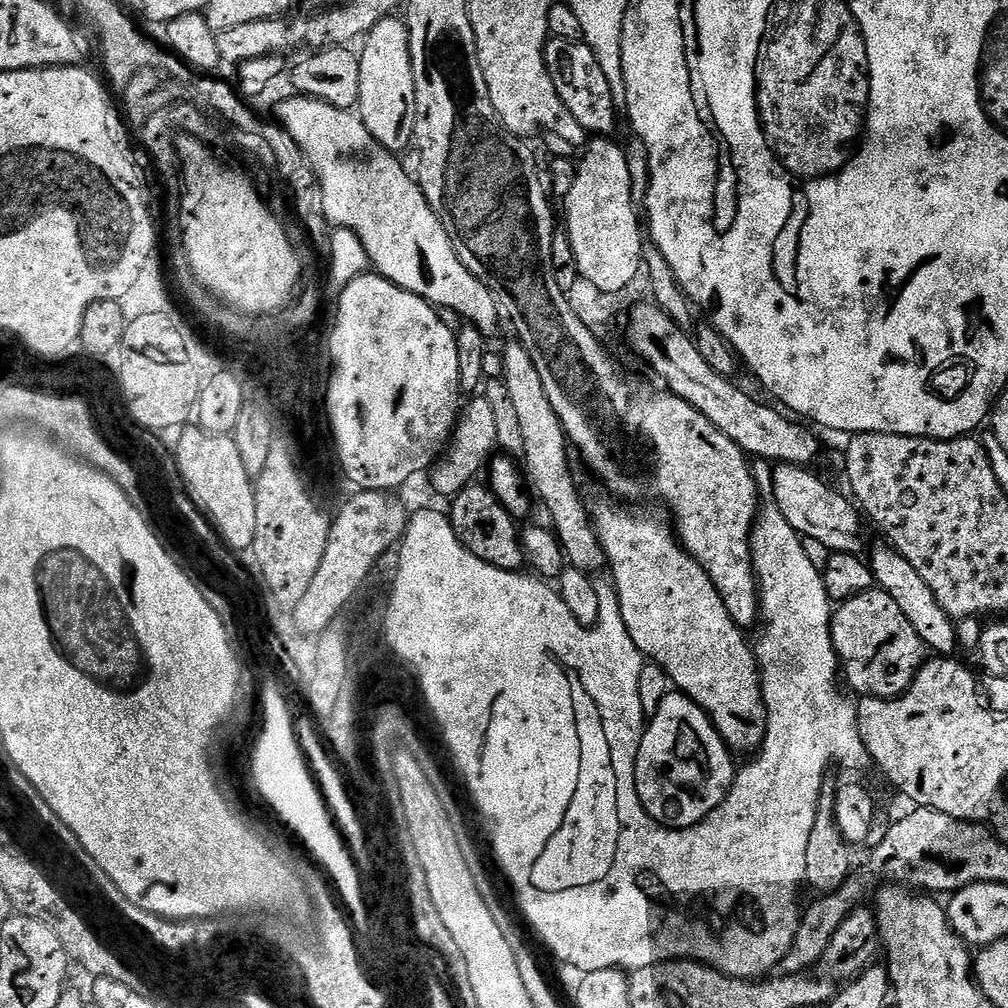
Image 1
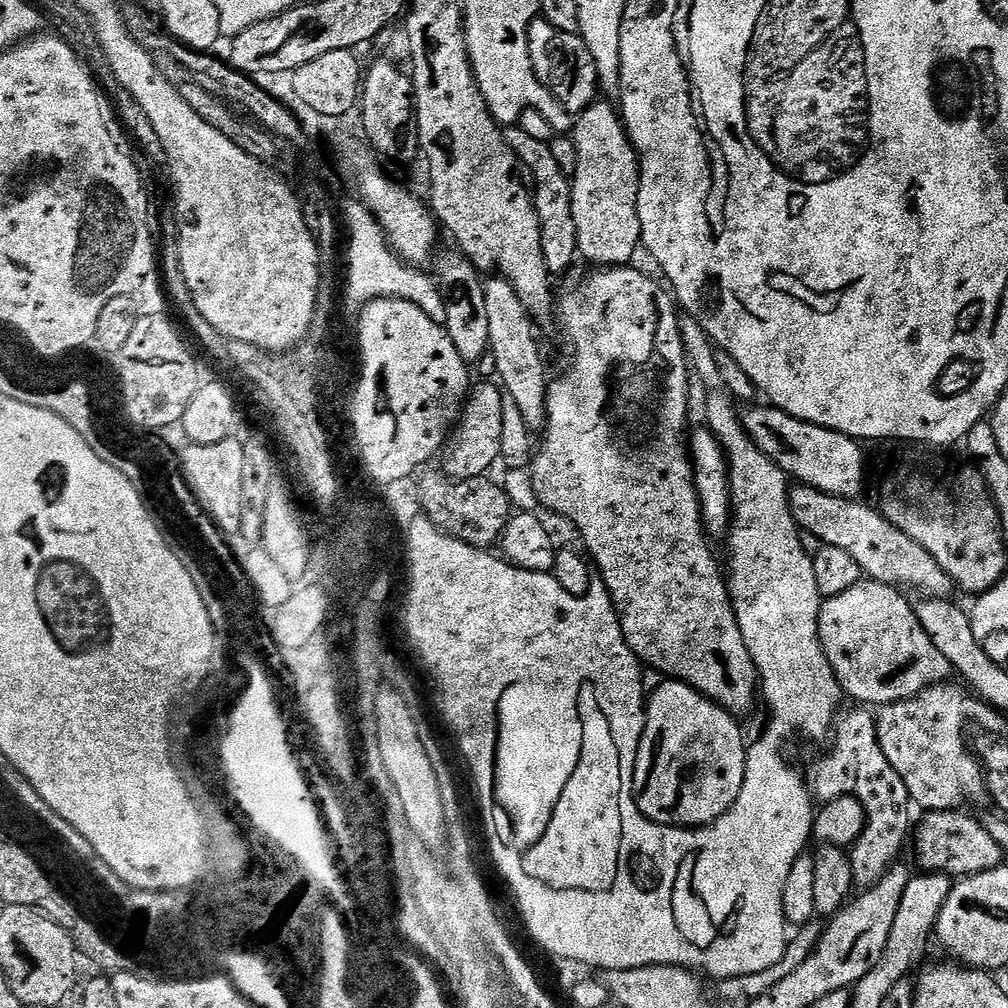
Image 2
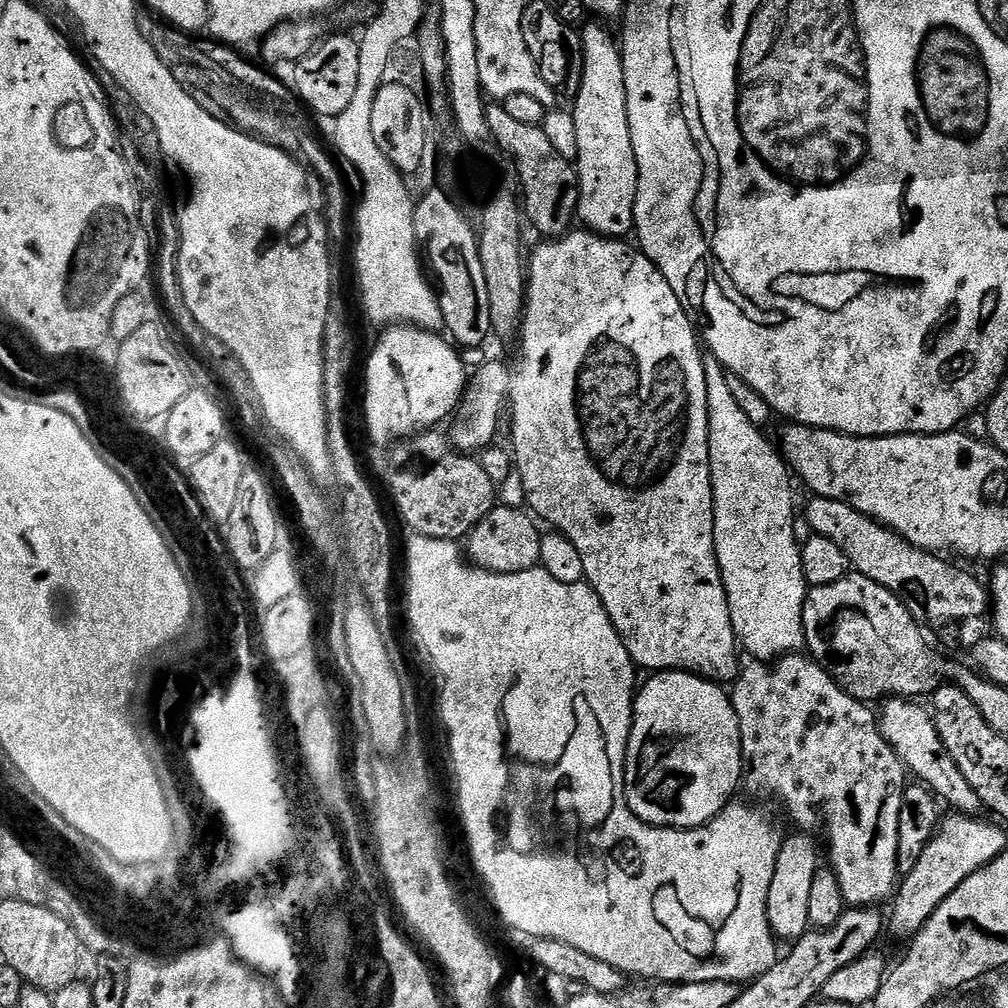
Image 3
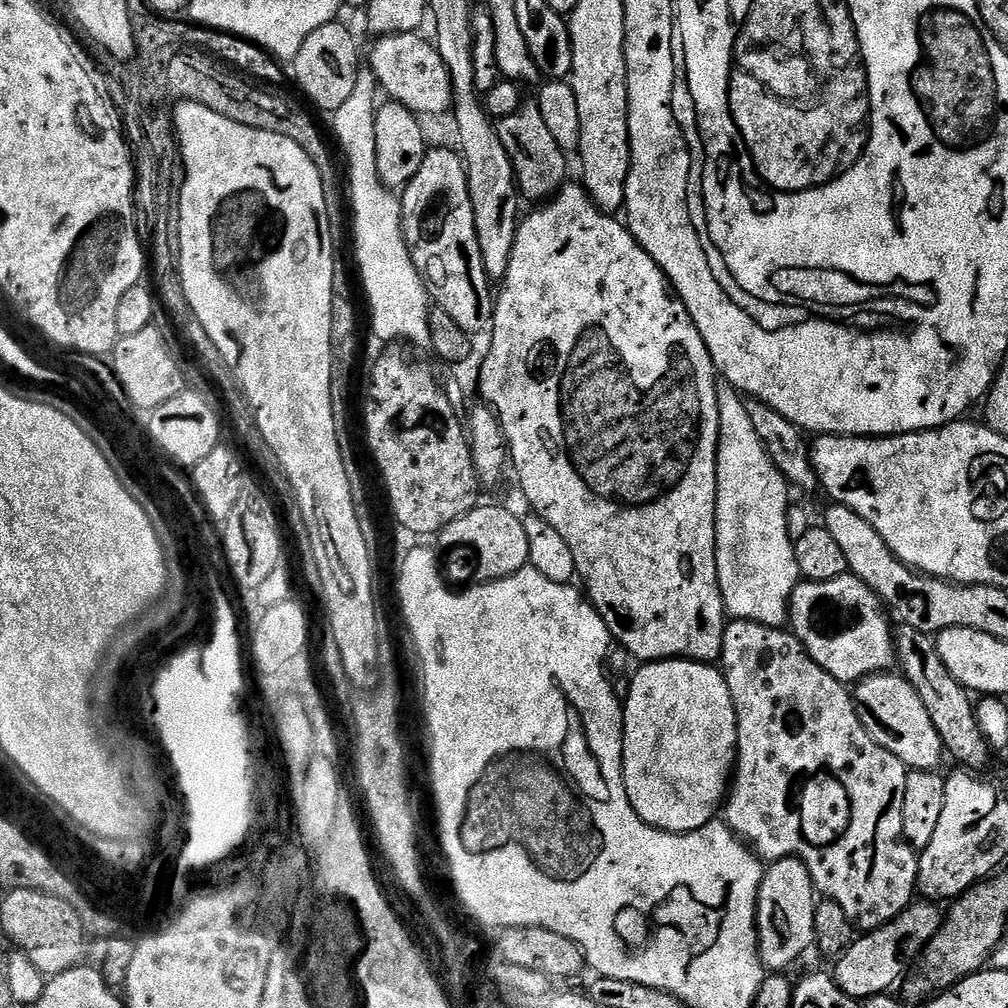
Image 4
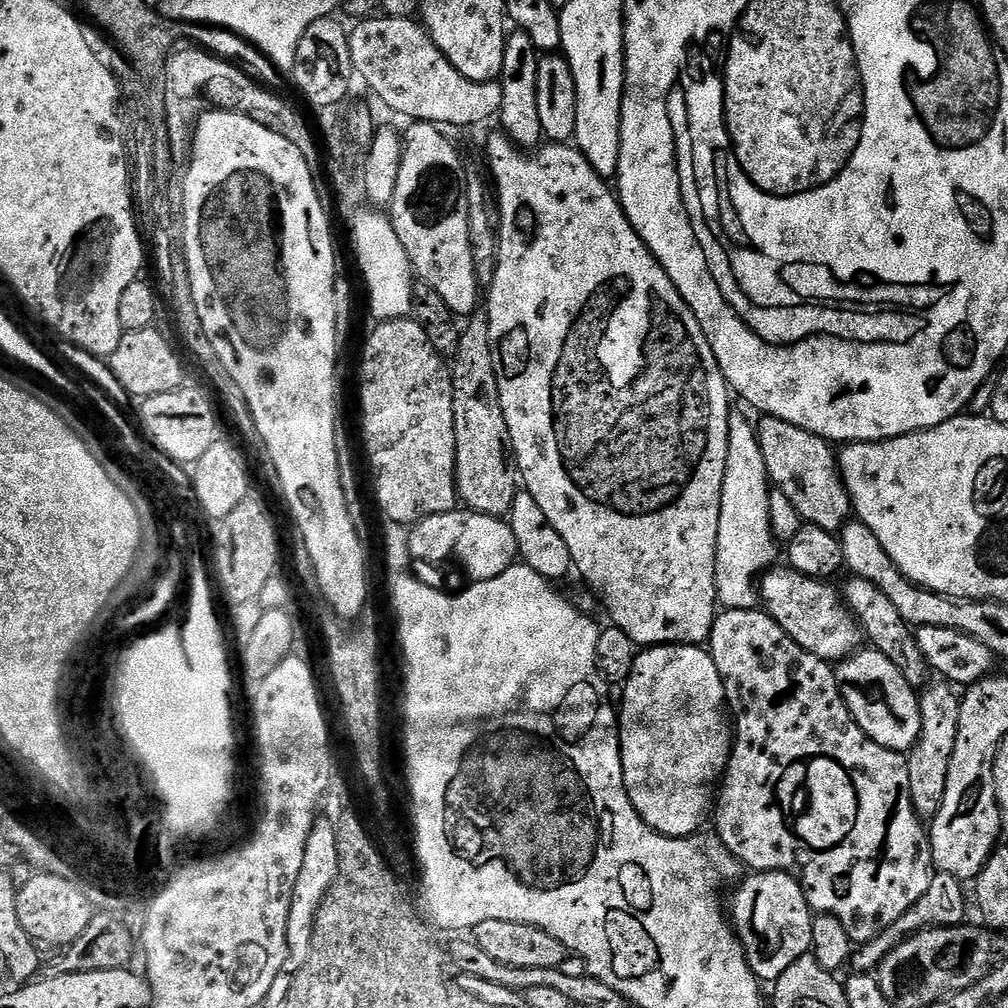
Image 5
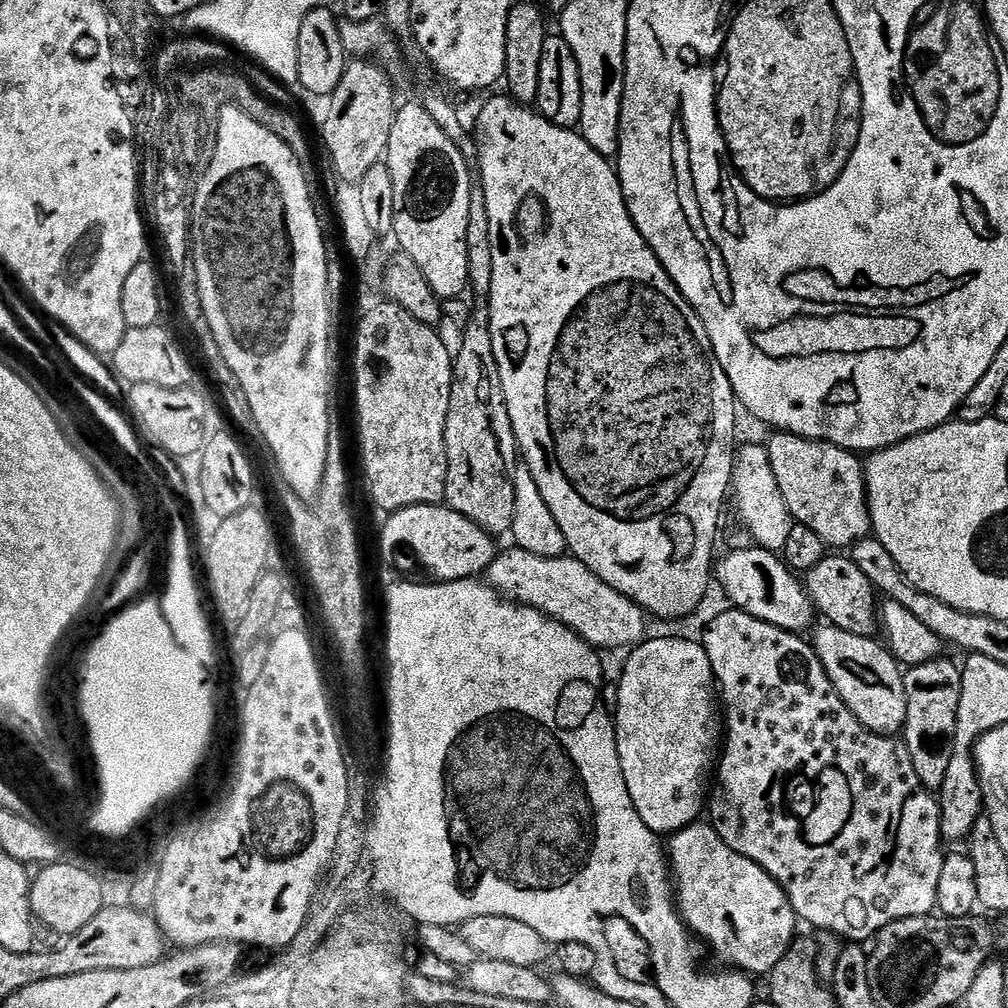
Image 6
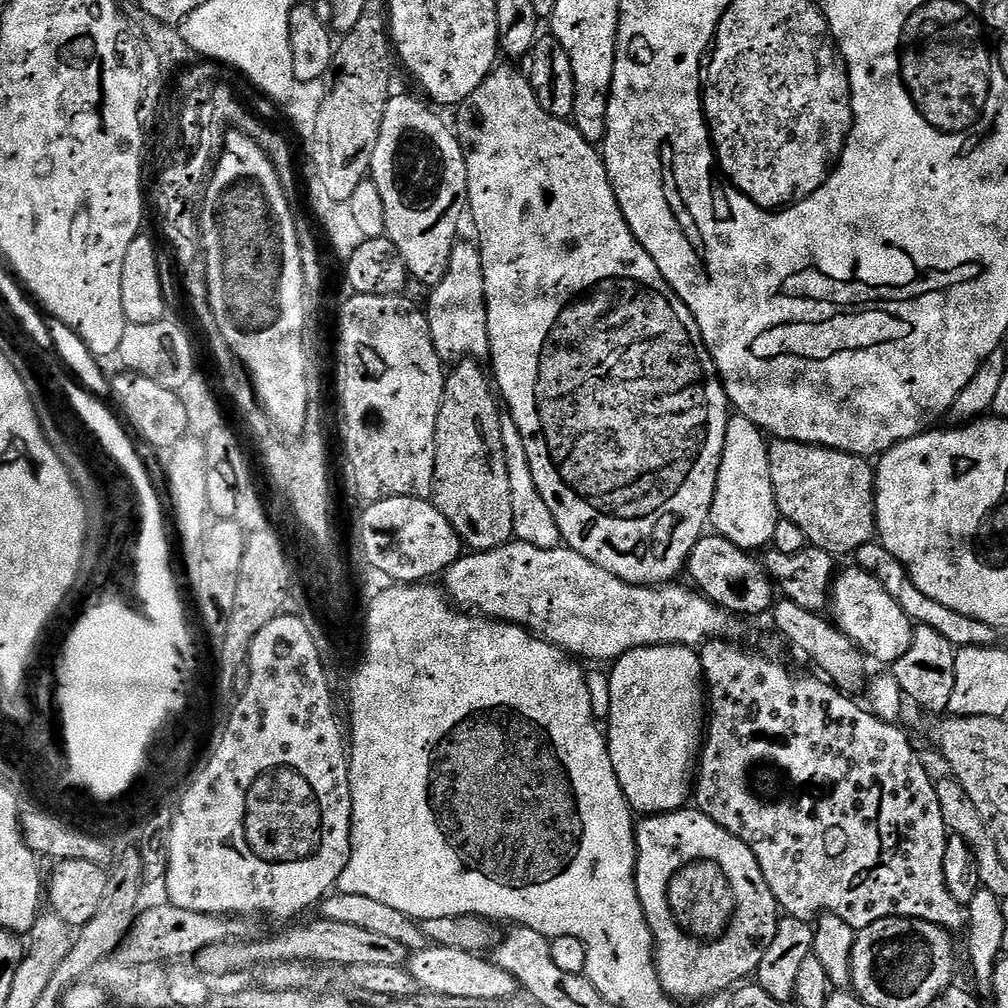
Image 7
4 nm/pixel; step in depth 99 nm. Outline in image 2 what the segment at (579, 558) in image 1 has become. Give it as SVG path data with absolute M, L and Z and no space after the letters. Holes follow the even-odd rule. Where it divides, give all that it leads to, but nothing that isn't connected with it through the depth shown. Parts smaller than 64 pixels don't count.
M499 274L483 281L486 294L486 315L490 321L490 342L488 347L494 354L496 363L495 379L499 387L509 391L515 399L515 405L522 410L522 417L532 430L543 429L548 418L548 385L550 375L544 370L544 356L540 353L540 344L536 341L534 321L529 316L522 298Z

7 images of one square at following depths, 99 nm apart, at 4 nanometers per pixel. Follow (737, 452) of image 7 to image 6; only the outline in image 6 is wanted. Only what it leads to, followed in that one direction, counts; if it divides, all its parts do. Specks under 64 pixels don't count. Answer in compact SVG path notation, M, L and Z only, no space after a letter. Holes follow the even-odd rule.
M763 443L739 445L739 461L734 472L734 496L736 492L736 508L752 535L751 543L767 552L783 553L786 538L793 526L790 510L786 510L786 502L782 502L782 490L778 490L778 482L774 479L774 470L768 461L768 449Z

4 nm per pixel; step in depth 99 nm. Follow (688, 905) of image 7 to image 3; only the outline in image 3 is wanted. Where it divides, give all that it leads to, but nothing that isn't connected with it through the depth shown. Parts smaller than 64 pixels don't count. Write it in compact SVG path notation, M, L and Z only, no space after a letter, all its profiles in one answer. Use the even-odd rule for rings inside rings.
M796 834L783 841L776 859L774 882L770 882L768 899L768 921L772 933L781 941L795 942L809 931L808 915L810 914L810 882L814 882L816 869L821 867L822 860L816 853L816 844L811 835Z

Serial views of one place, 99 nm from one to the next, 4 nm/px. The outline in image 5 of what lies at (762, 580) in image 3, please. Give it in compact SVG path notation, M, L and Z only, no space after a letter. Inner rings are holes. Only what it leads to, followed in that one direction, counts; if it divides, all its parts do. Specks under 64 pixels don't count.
M733 411L728 417L728 453L716 547L716 599L724 608L757 607L758 581L777 563L778 541L770 522L769 491L766 458L762 458L762 446L758 446L755 423Z

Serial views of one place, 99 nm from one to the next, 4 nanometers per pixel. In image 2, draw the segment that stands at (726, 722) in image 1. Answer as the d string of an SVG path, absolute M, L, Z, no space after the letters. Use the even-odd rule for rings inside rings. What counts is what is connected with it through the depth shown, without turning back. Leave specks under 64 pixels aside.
M604 266L596 272L584 285L581 286L580 292L568 292L564 297L559 297L558 300L558 316L560 312L560 324L564 327L564 332L568 335L568 340L572 343L572 365L569 366L568 372L564 372L560 376L560 380L553 379L548 385L548 418L544 421L542 429L542 435L544 435L544 441L538 444L532 457L532 463L530 465L530 473L532 472L532 492L536 495L536 500L544 508L549 508L552 512L557 512L560 516L565 516L570 523L576 527L578 535L584 539L583 551L590 557L591 563L594 565L595 571L598 573L599 579L604 581L604 586L608 591L608 595L612 598L612 604L616 607L616 614L620 618L620 629L622 634L626 638L626 642L630 646L630 650L635 654L637 660L643 662L645 665L648 664L652 668L657 668L660 672L665 672L665 677L673 680L680 680L684 684L689 684L691 688L695 688L696 691L700 692L703 696L707 696L709 700L715 700L721 708L731 712L733 714L741 714L752 704L752 699L757 699L758 696L758 677L756 675L756 667L754 662L750 658L750 654L746 650L746 646L742 642L742 632L738 630L738 622L736 621L736 615L732 609L732 602L728 595L728 585L725 577L722 575L722 564L716 561L716 556L712 553L712 548L708 545L709 537L706 535L706 529L704 526L704 517L700 514L700 499L696 493L696 486L694 483L694 469L692 467L692 461L690 459L690 448L686 443L686 433L689 431L688 428L688 376L690 377L690 364L686 359L684 352L684 343L680 337L680 322L678 319L678 312L675 307L664 308L660 312L660 292L656 289L656 284L647 276L644 272L639 272L638 269L632 268L633 266Z

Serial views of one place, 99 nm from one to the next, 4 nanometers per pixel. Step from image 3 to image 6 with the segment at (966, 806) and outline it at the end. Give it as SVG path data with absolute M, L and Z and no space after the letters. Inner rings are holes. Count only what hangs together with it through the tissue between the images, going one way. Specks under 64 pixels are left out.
M827 622L813 627L810 632L810 643L816 649L816 656L822 662L834 690L842 698L842 702L872 732L896 734L904 727L907 708L904 705L903 675L901 665L895 656L879 639L858 634L846 634L846 630L838 630Z

